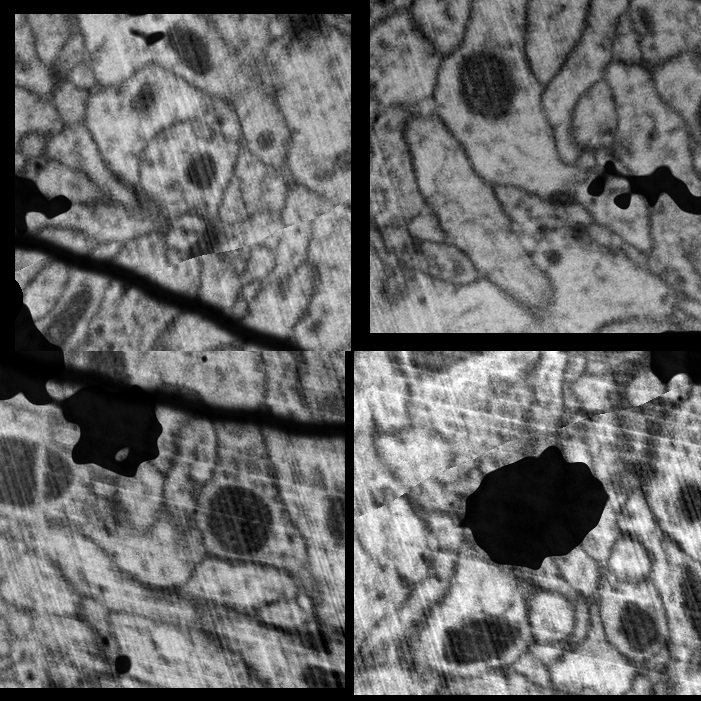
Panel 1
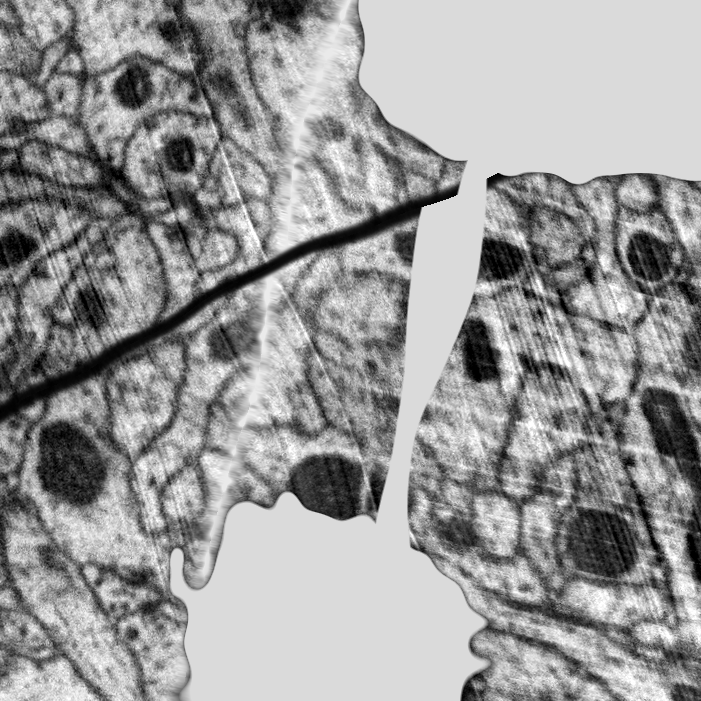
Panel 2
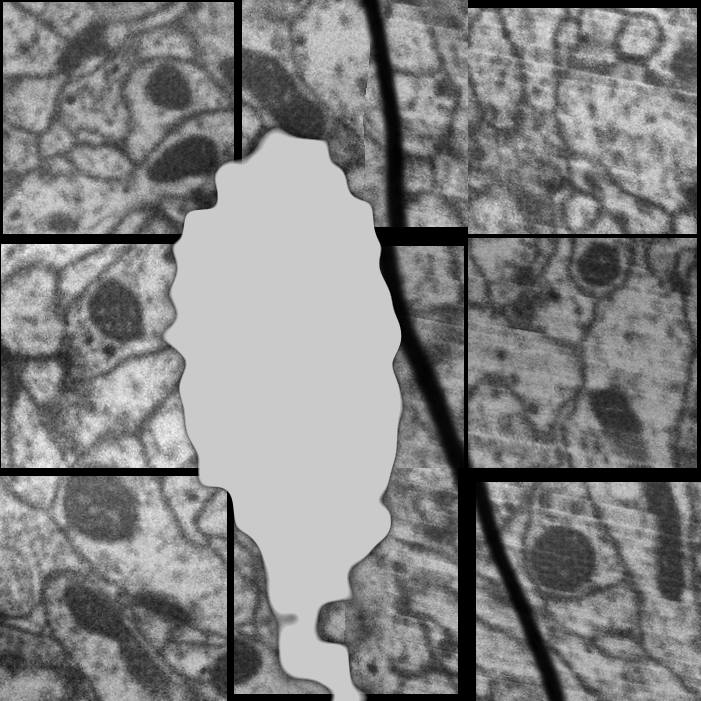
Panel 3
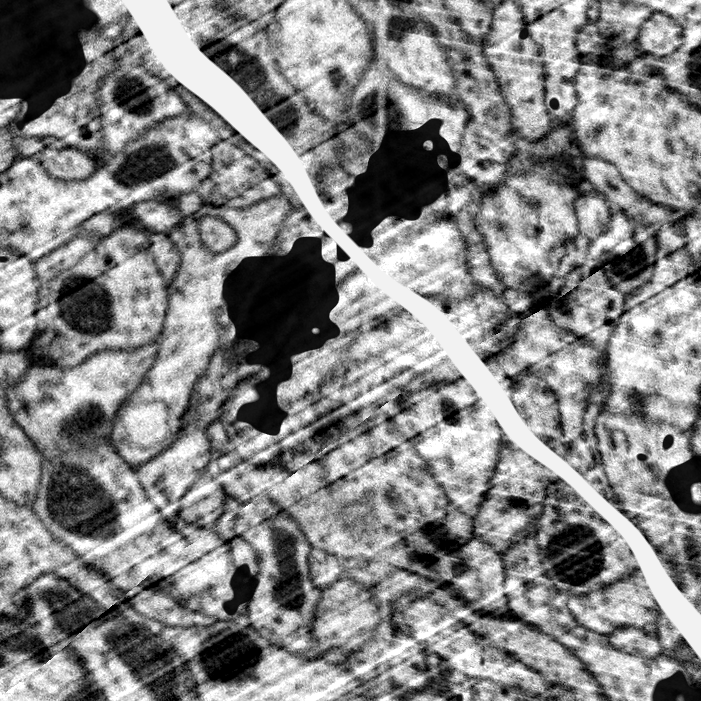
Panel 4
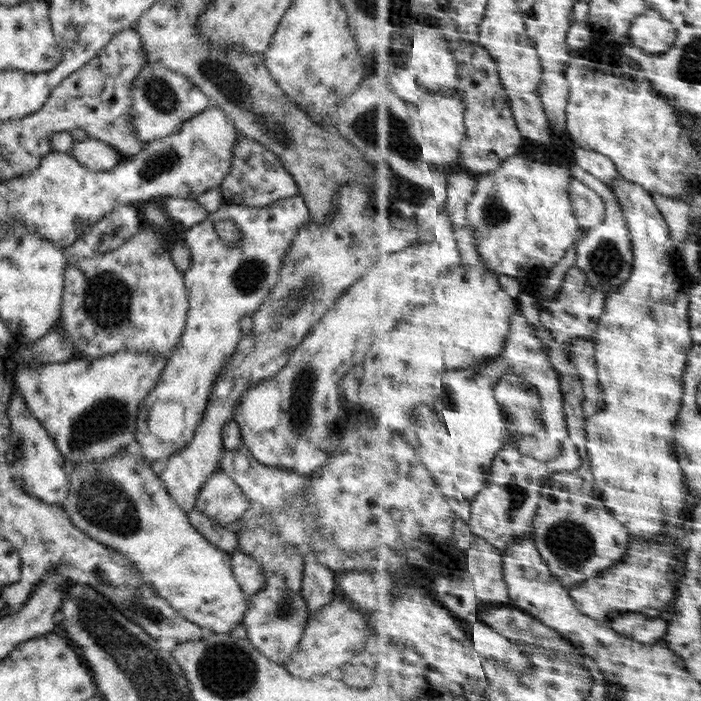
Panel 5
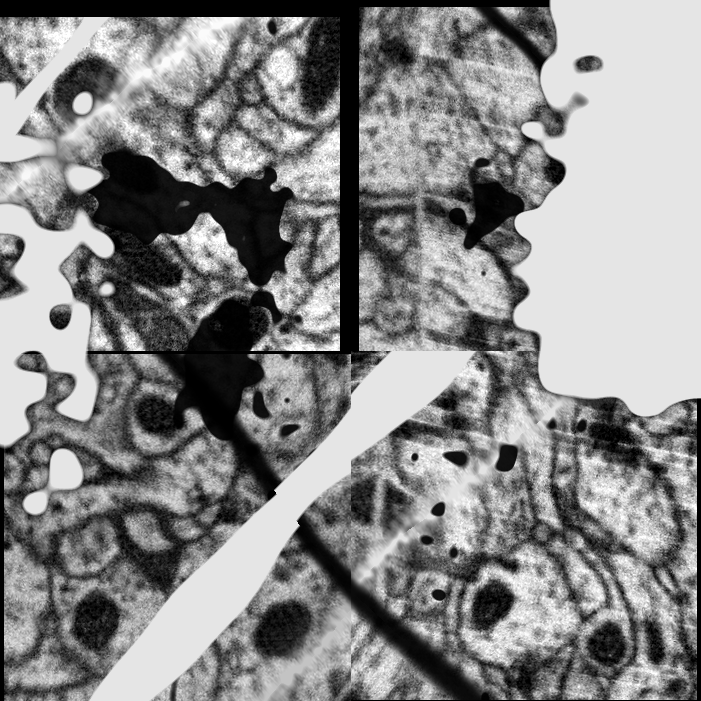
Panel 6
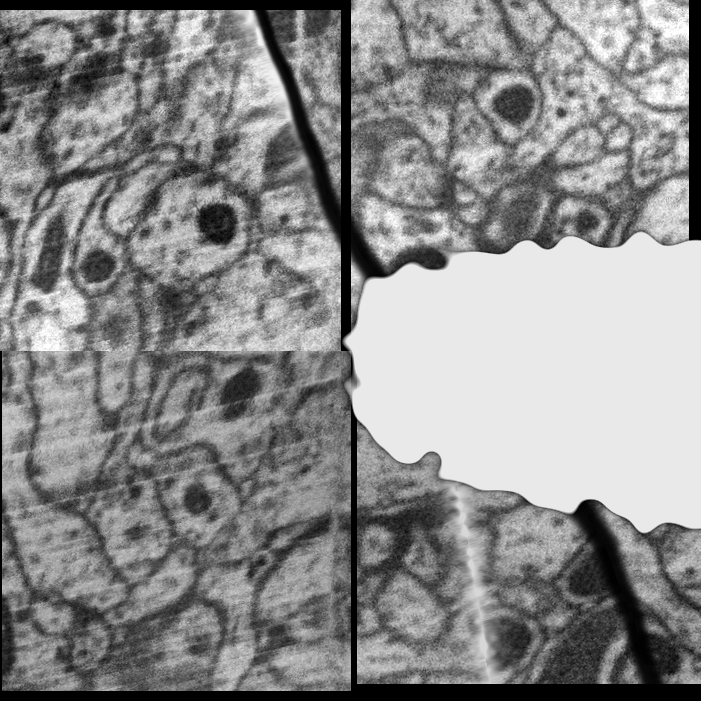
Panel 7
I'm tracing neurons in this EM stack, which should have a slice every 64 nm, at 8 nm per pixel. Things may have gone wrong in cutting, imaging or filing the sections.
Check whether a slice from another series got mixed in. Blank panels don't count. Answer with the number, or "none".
none

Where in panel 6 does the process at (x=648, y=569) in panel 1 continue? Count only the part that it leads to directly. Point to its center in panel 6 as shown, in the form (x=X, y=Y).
(x=592, y=593)

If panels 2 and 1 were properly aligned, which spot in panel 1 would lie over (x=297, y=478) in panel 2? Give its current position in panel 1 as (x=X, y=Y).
(x=700, y=109)

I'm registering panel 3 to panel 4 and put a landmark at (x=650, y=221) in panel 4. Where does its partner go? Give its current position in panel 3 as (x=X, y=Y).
(x=635, y=218)

